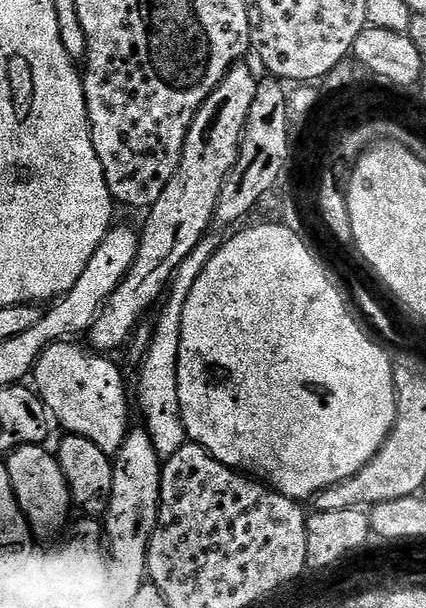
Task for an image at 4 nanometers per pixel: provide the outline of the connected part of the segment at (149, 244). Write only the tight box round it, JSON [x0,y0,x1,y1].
[90,66,257,349]

